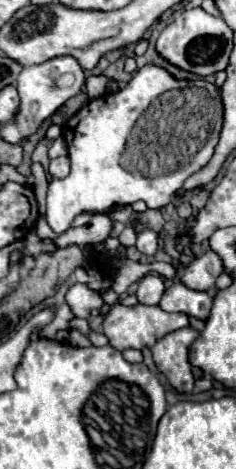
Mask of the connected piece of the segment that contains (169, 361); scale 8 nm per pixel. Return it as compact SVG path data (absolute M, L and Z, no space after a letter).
M184 327L164 335L152 347L156 369L168 379L168 383L178 393L190 393L194 387L194 375L188 363L188 347L196 337L198 337L196 329Z

